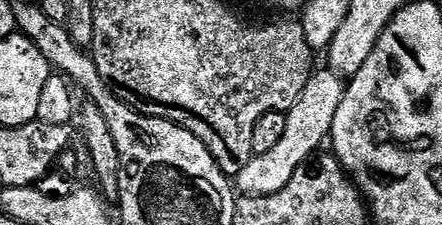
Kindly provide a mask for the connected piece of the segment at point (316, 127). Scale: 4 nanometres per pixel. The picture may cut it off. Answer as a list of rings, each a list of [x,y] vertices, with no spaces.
[[[330,68],[316,69],[312,73],[309,84],[305,84],[305,92],[297,96],[297,104],[286,111],[285,136],[272,149],[252,157],[251,162],[235,176],[238,191],[246,197],[259,197],[279,192],[289,184],[293,172],[308,158],[320,149],[319,146],[328,141],[333,128],[333,116],[337,116],[337,108],[341,104],[345,89],[345,82],[339,74]]]

